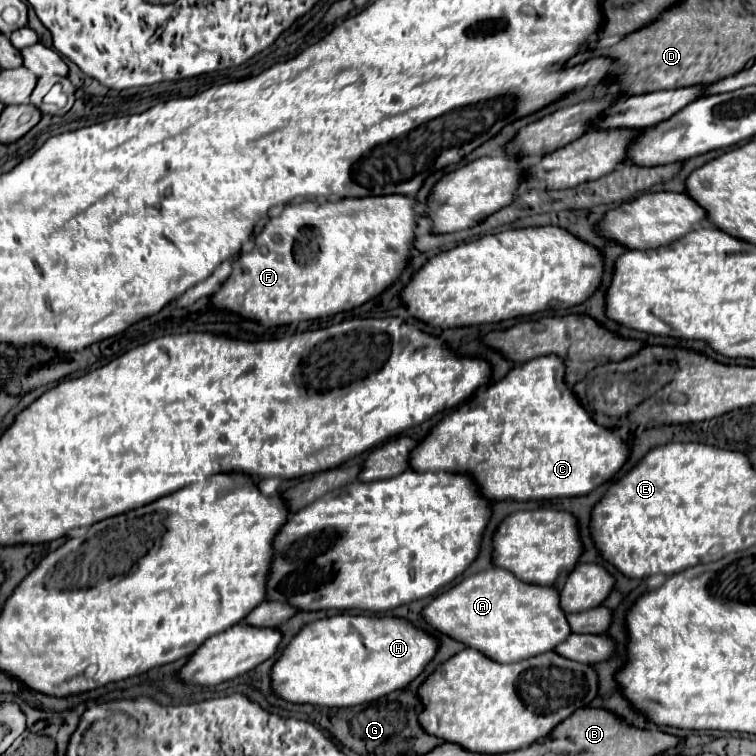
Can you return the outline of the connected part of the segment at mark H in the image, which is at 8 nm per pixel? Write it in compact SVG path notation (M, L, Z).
M339 613L307 623L271 667L271 689L295 705L353 707L413 681L437 653L437 639L405 619Z

